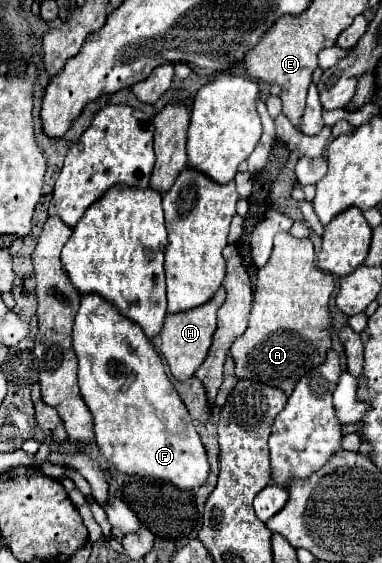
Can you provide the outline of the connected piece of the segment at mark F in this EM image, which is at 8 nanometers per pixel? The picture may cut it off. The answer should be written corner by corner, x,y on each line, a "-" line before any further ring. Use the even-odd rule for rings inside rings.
85,295
81,297
81,307
75,315
73,349
79,359
79,389
95,423
95,441
117,473
169,481
183,491
201,489
209,479
205,447
193,427
187,407
165,373
161,357
143,331
133,321
119,315
103,297

